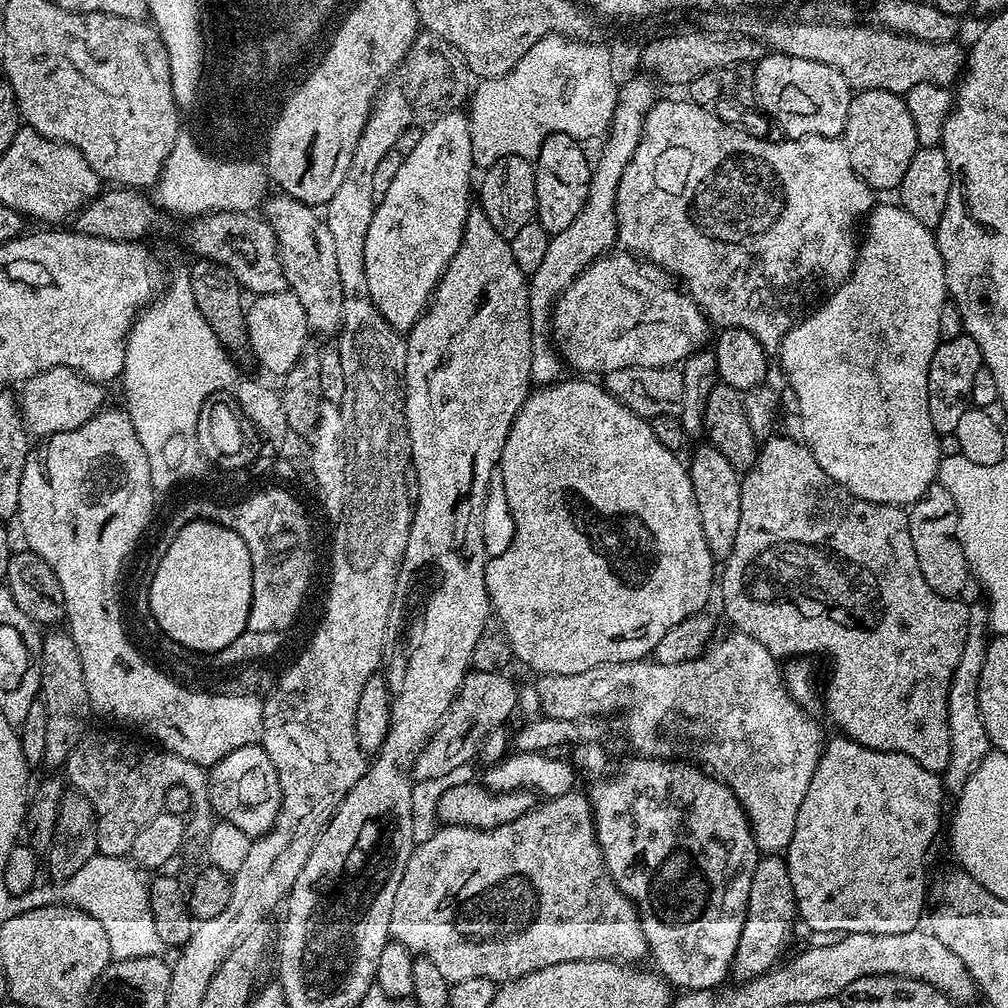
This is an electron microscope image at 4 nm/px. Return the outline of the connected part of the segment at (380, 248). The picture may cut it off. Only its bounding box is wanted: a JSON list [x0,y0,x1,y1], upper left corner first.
[364,110,474,334]

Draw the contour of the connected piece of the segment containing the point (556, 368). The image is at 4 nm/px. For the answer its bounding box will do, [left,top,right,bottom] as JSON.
[528,74,658,385]

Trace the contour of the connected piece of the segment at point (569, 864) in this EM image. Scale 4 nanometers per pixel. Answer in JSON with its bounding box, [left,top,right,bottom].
[390,790,649,985]

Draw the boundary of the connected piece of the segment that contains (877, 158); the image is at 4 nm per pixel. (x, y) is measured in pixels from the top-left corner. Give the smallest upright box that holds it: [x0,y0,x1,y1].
[842,90,918,190]

